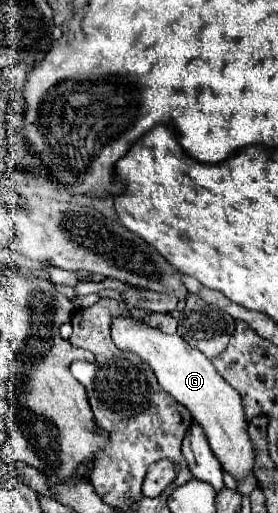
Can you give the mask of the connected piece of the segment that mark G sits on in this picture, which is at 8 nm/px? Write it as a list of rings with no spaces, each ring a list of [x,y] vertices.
[[[115,318],[111,326],[111,336],[117,348],[139,354],[153,368],[161,388],[191,412],[191,416],[205,430],[211,452],[217,454],[219,464],[225,472],[229,472],[235,480],[243,480],[253,472],[257,450],[247,434],[249,422],[243,414],[241,396],[217,374],[211,360],[189,346],[179,334],[165,334],[157,328],[129,318]]]

